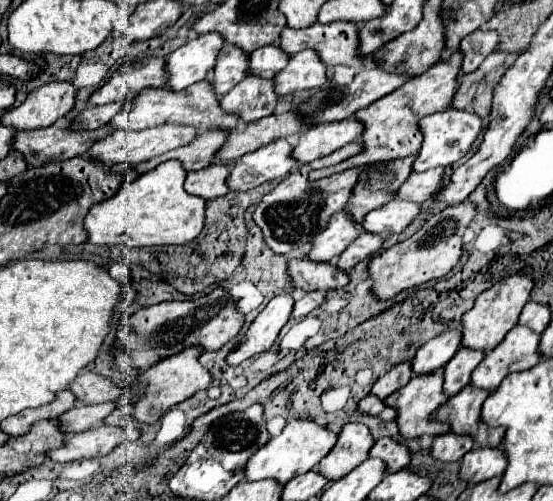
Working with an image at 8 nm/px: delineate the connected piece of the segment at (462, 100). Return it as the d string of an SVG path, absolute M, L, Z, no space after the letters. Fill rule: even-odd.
M479 69L473 71L473 73L469 73L469 75L463 75L463 77L459 79L457 89L455 89L451 107L453 107L453 109L465 109L465 111L469 111L469 109L471 109L469 105L471 105L475 93L477 93L477 87L479 87L481 79L483 79L483 71L479 71Z

